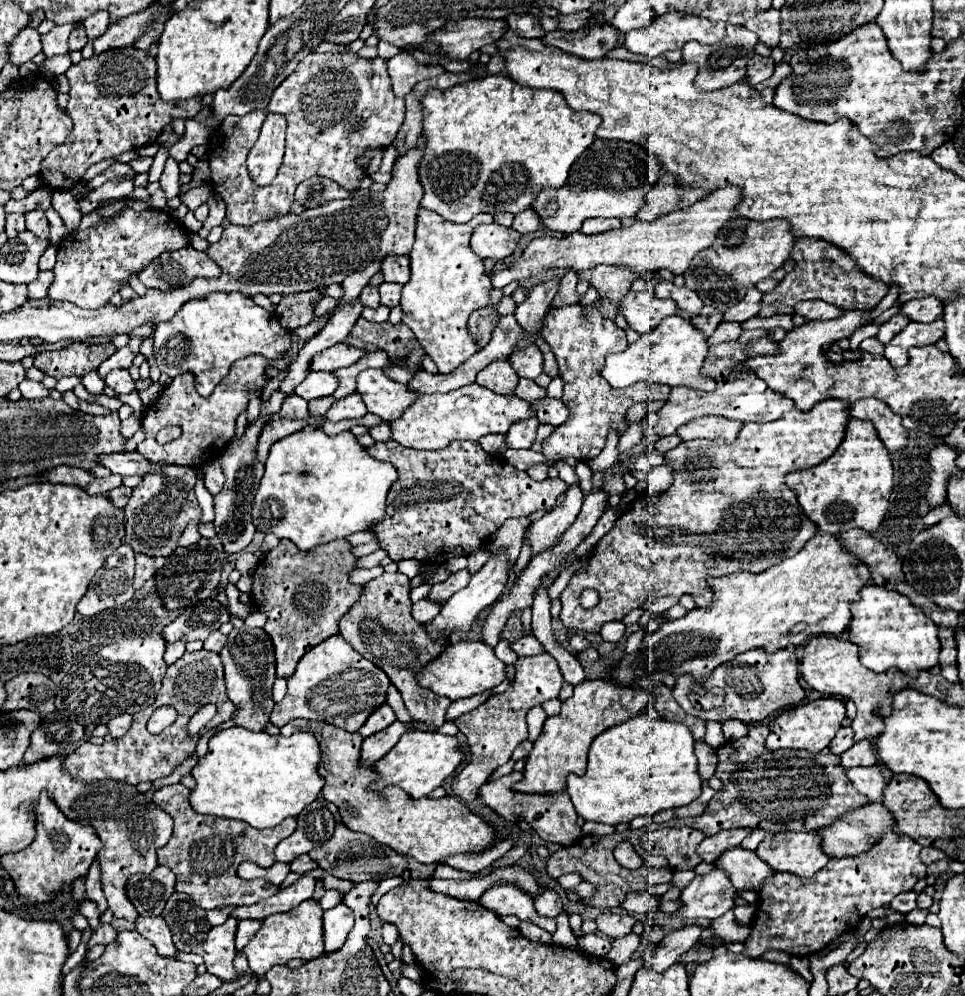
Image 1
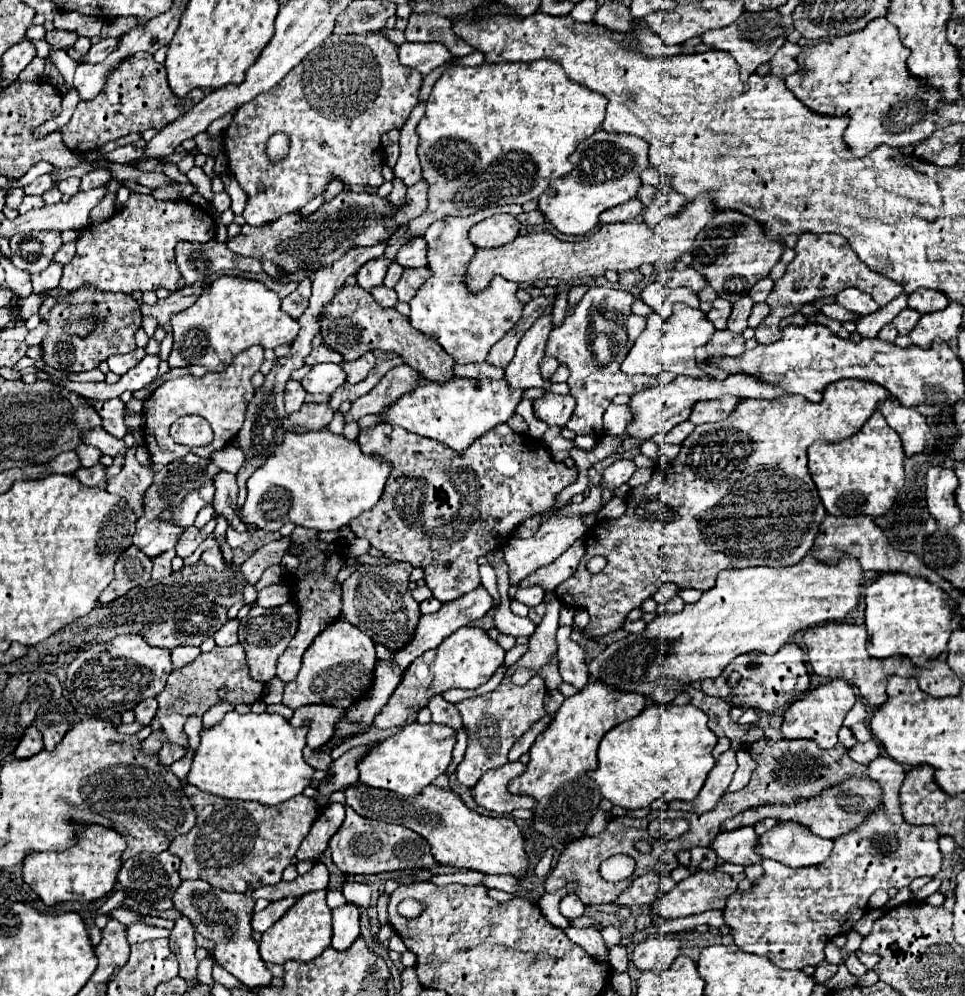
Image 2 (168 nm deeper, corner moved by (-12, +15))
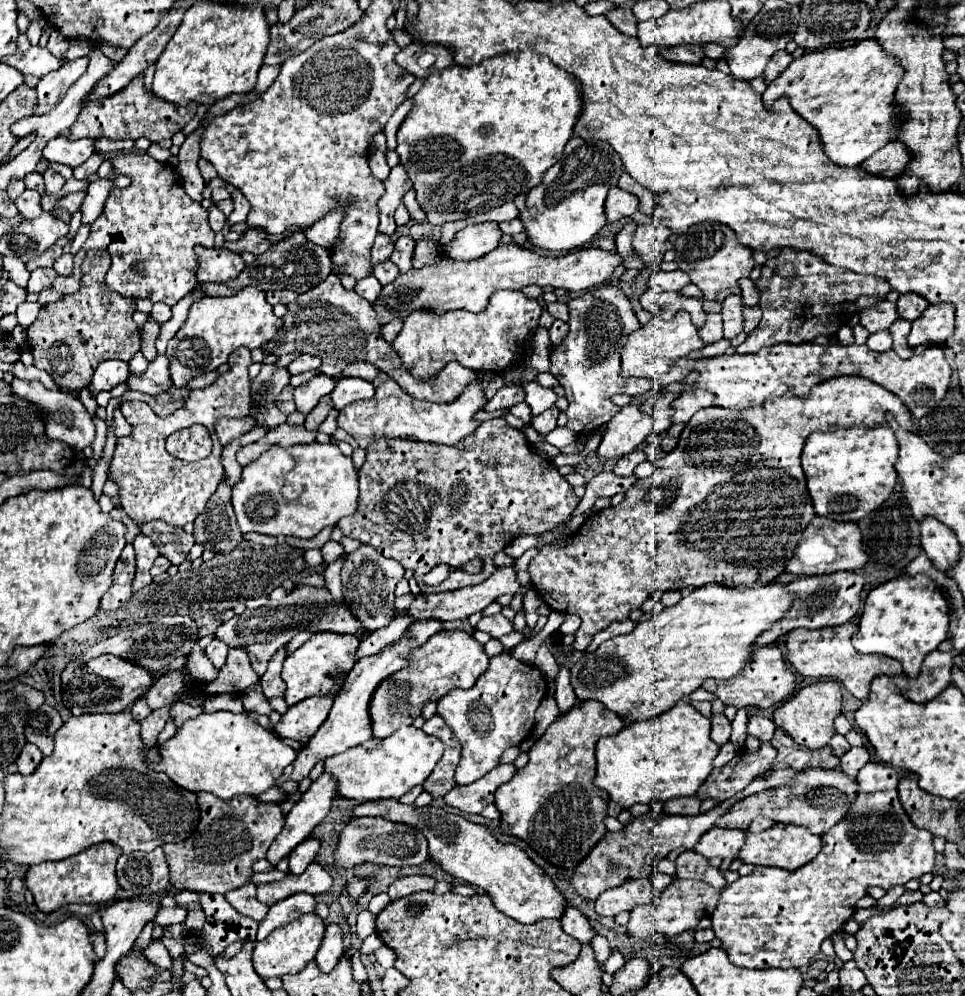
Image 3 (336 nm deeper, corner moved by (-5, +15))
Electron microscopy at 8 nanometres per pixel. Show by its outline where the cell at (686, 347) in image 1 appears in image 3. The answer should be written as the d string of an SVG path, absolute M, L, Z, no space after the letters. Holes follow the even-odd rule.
M679 311L671 321L653 317L651 323L629 333L627 343L621 351L621 361L623 361L621 373L623 377L647 377L647 379L653 379L657 385L665 387L669 383L685 379L689 373L675 367L675 361L699 349L703 349L703 341L697 333L697 327L691 323L691 317L687 317L687 311Z

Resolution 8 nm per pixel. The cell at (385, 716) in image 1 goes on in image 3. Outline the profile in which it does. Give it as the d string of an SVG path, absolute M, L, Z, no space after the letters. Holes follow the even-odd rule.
M463 631L435 633L425 645L421 645L419 649L415 649L415 653L411 653L411 665L407 665L407 669L393 673L393 677L387 677L387 681L383 681L383 685L379 685L375 689L375 697L371 697L373 737L383 739L383 737L389 737L391 733L395 733L401 725L411 725L421 715L421 709L425 703L441 699L451 689L471 689L471 685L475 685L475 681L487 669L487 665L489 665L489 657L483 653L483 645L477 643L473 639L473 635L463 633Z

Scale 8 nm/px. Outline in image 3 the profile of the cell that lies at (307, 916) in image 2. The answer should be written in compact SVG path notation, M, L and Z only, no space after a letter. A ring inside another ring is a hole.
M315 913L303 915L297 921L291 921L285 927L275 929L267 939L255 943L253 951L253 967L261 979L271 979L271 977L283 977L287 973L299 973L301 969L307 967L309 961L313 961L321 939L325 933L325 923L321 917Z

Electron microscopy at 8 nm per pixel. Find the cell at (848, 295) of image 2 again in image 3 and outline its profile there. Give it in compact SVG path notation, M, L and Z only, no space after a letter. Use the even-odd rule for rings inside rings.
M881 301L875 307L869 307L865 311L861 311L861 325L869 331L869 333L877 333L877 331L885 331L889 329L895 321L897 321L897 309L895 303L889 301Z

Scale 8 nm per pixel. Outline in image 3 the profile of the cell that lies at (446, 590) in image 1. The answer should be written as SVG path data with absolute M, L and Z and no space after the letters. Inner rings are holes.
M503 417L481 423L467 441L461 441L455 447L407 439L379 439L367 449L367 461L359 471L359 485L359 509L353 515L343 517L337 527L343 535L367 543L381 551L383 557L395 559L405 569L411 569L421 593L455 591L467 585L483 583L497 569L493 557L515 537L541 535L567 523L581 501L565 477L557 473L555 465L535 455L527 445L523 431L507 425ZM477 555L485 561L483 571L477 575L465 573L463 565ZM441 563L451 567L451 575L437 587L425 585L423 575Z

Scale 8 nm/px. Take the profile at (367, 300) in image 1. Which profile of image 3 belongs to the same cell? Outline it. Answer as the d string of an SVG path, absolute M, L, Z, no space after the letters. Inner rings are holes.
M387 259L387 261L381 261L379 265L375 265L373 275L381 281L381 285L387 285L387 283L393 283L395 281L395 277L399 275L399 269Z

